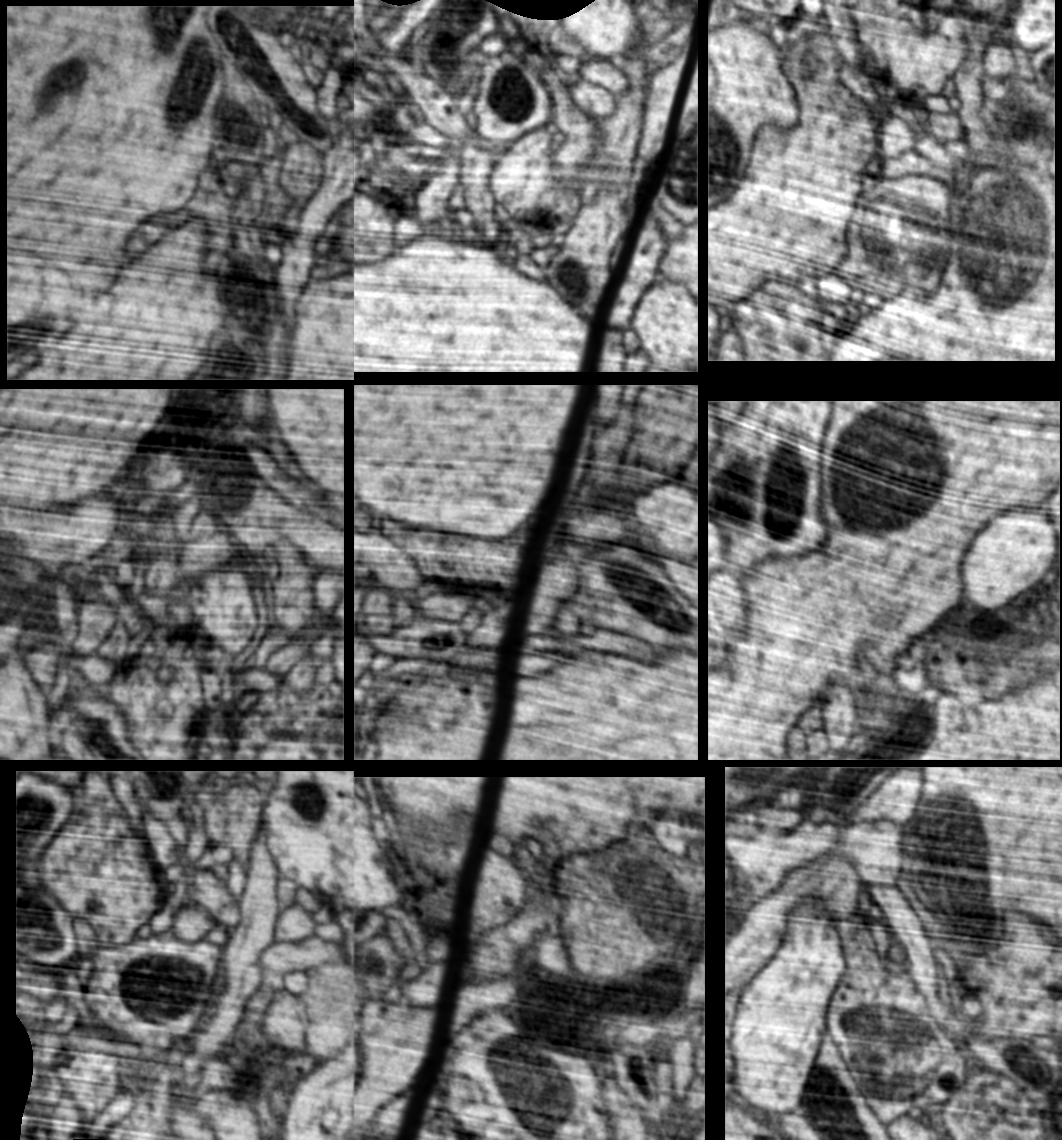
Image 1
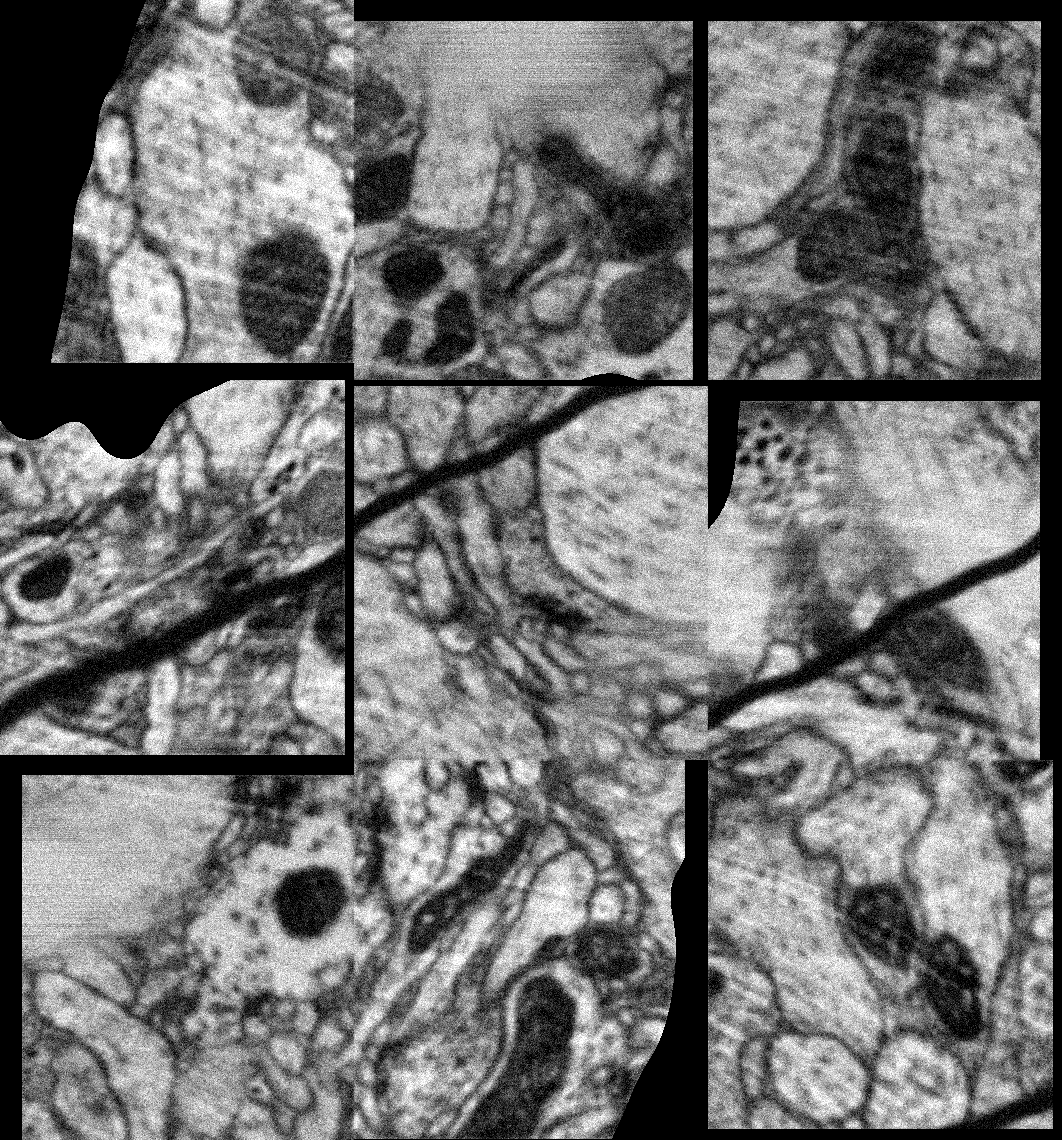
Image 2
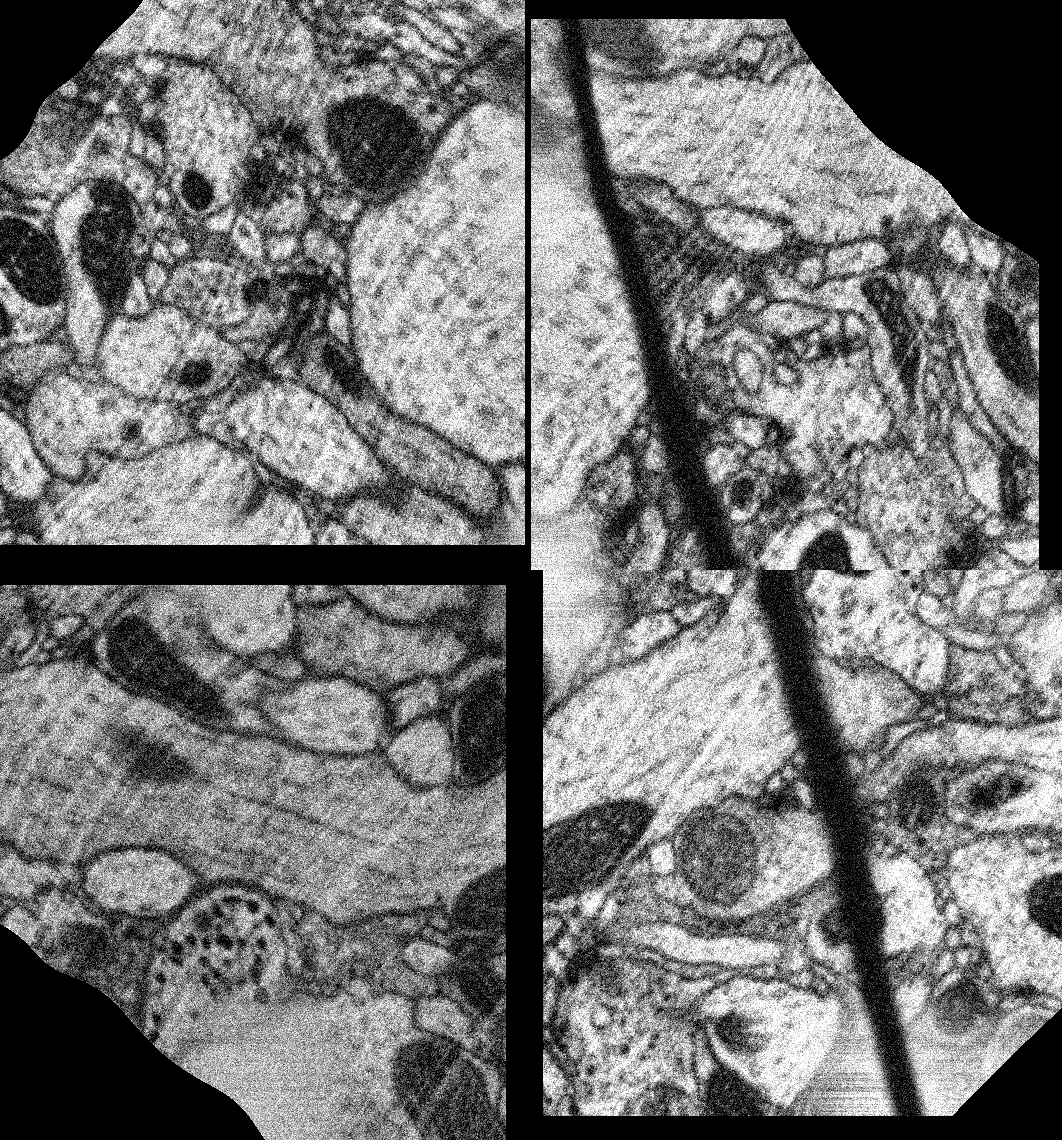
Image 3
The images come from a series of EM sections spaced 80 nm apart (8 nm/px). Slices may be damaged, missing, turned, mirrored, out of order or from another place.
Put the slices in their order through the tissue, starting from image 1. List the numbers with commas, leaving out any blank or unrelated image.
1, 2, 3

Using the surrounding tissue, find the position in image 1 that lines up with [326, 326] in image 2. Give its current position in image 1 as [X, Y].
[818, 480]

